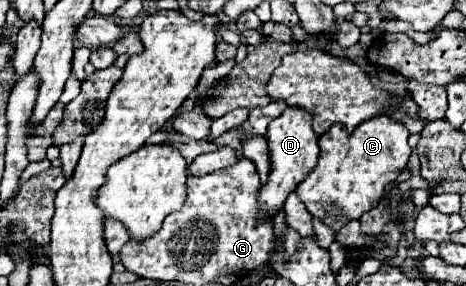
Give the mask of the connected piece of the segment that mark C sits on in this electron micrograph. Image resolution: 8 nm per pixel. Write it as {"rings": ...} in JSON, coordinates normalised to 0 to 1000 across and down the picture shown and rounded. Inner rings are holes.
{"rings":[[[809,402],[779,423],[753,472],[745,472],[732,430],[719,430],[685,479],[685,570],[637,654],[642,696],[672,759],[727,808],[749,773],[770,766],[813,717],[826,647],[843,640],[878,563],[886,521],[878,514],[873,479],[873,444],[835,402]]]}

